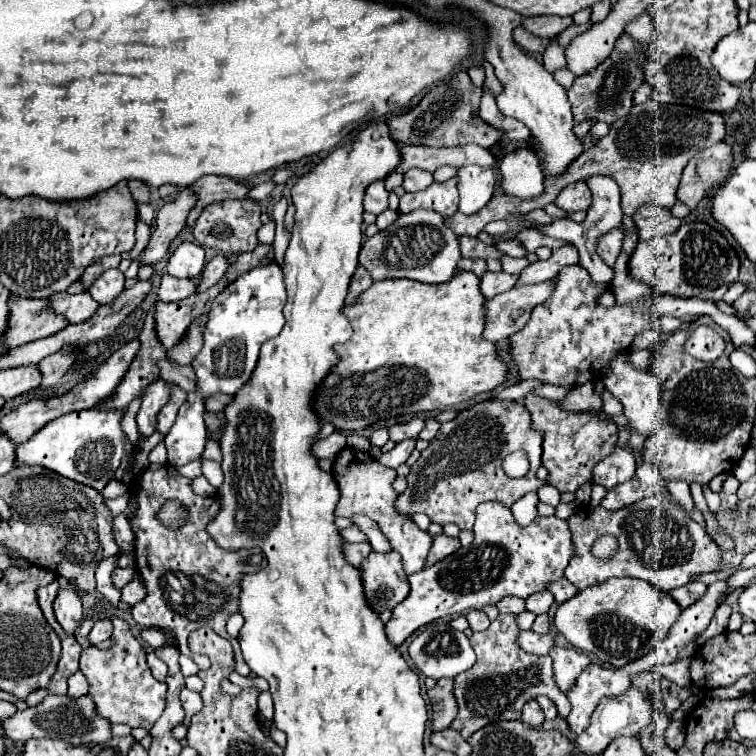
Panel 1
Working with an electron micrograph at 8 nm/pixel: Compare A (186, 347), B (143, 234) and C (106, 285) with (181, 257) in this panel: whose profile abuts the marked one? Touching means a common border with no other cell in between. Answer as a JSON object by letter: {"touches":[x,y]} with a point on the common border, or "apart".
{"A":"apart","B":"apart","C":"apart"}

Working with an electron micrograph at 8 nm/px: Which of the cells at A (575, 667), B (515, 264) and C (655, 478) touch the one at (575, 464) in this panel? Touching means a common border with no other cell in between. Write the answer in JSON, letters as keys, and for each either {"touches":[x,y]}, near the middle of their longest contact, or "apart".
{"A":"apart","B":"apart","C":"apart"}

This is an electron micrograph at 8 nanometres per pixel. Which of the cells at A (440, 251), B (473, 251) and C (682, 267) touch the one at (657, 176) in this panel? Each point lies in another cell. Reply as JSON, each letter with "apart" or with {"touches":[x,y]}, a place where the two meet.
{"A":{"touches":[451,228]},"B":{"touches":[468,235]},"C":"apart"}

